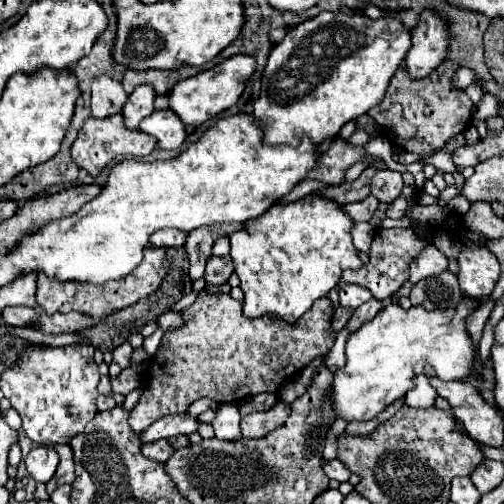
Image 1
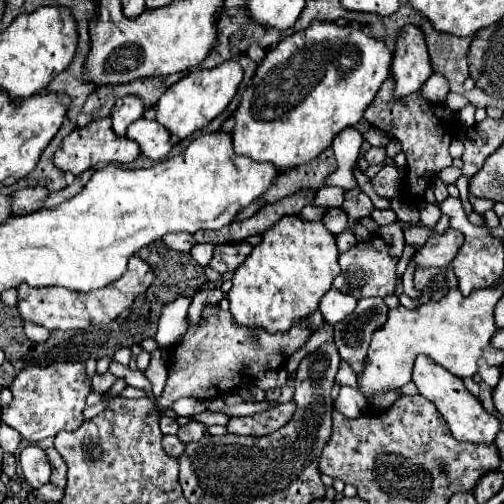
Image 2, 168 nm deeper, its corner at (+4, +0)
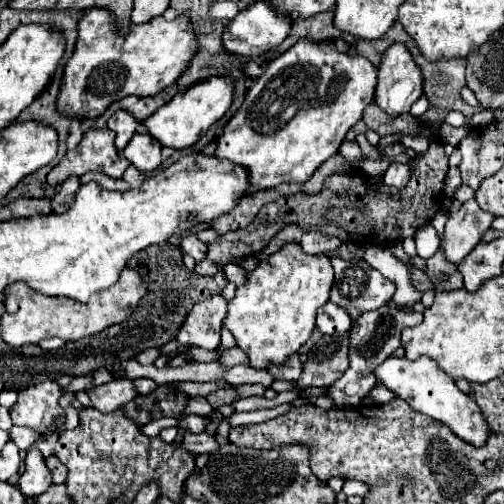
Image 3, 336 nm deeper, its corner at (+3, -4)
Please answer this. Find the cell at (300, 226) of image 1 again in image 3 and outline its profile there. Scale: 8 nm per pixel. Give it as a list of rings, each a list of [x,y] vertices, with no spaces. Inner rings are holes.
[[[298,242],[284,244],[276,254],[264,258],[252,274],[248,274],[246,282],[238,286],[236,296],[228,302],[224,326],[234,334],[236,344],[248,354],[252,368],[266,368],[270,362],[282,364],[288,354],[294,354],[310,338],[316,326],[316,310],[328,300],[332,284],[334,270],[330,266],[330,258],[326,254],[310,256]]]

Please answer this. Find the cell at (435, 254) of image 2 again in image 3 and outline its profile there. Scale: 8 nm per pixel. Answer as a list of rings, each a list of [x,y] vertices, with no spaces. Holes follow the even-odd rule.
[[[468,200],[462,208],[448,216],[442,240],[442,252],[446,260],[458,264],[480,240],[482,234],[490,228],[496,216],[484,212],[476,200]]]

